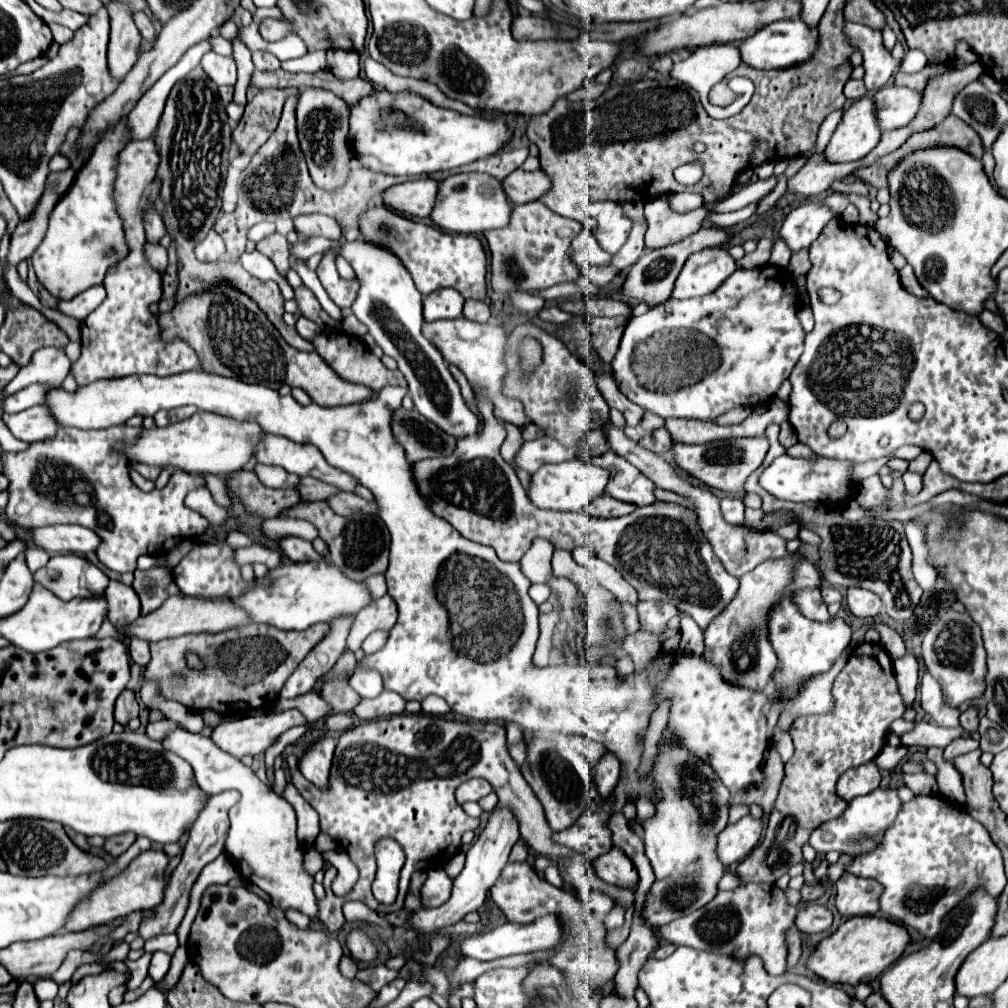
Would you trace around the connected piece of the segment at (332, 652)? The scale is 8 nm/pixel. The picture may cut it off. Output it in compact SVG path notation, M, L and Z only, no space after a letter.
M336 616L330 622L328 634L316 644L316 648L312 648L312 652L308 652L308 656L300 662L300 668L296 668L296 672L286 680L280 698L296 698L312 690L318 676L328 672L346 650L350 626L352 616Z

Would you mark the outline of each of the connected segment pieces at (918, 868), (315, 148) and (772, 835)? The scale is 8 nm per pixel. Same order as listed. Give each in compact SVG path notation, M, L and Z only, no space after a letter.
M916 796L902 804L880 844L872 852L844 864L844 870L878 880L884 888L880 912L894 922L914 928L922 938L934 938L940 932L942 916L968 896L972 888L984 886L992 896L1000 896L1006 884L1004 860L988 830L962 804L944 796Z
M306 88L296 102L296 128L314 184L324 190L342 186L350 172L348 162L352 160L352 148L348 148L348 104L328 90Z
M868 642L852 650L834 682L834 700L834 712L798 718L792 724L790 736L796 750L786 764L786 776L770 812L762 844L758 844L734 870L740 884L774 884L786 874L786 868L802 860L802 844L808 842L812 828L840 816L846 808L846 802L836 796L836 780L840 774L878 756L886 744L888 726L906 710L898 694L890 656L882 646L872 646Z

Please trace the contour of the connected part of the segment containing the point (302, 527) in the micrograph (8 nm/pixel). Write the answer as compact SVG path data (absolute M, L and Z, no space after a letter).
M276 516L276 518L264 520L260 530L272 542L278 542L278 540L288 538L288 536L296 536L296 538L302 538L302 540L308 540L308 542L318 538L316 526L306 522L306 520L298 520L298 518L278 518Z

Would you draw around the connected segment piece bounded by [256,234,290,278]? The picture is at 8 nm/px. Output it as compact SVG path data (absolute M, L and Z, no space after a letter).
M272 234L272 236L268 236L268 240L260 240L260 244L256 248L262 254L266 254L274 262L278 274L282 278L286 278L286 272L290 270L290 260L288 260L290 252L288 252L286 238L282 234Z

